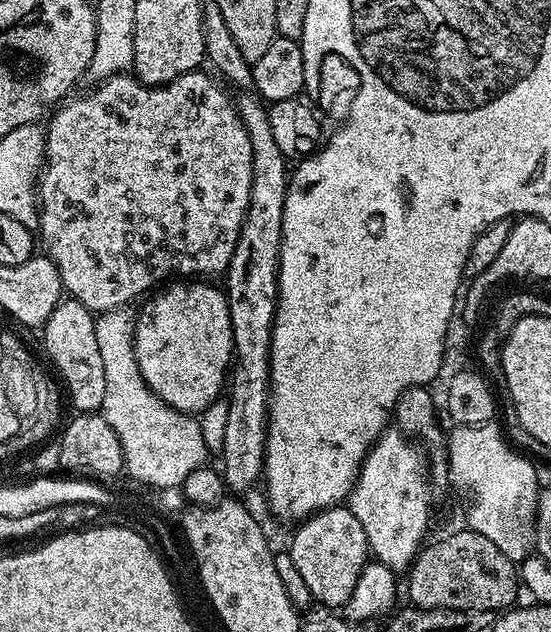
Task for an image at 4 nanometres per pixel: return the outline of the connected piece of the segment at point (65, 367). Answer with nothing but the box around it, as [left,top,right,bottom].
[41,300,105,413]

